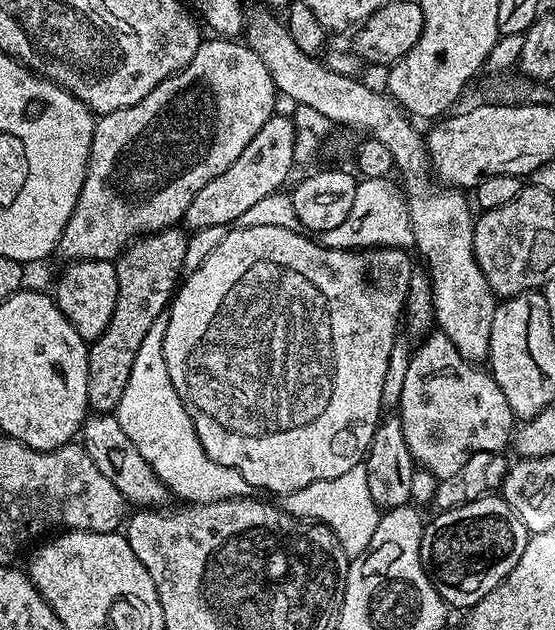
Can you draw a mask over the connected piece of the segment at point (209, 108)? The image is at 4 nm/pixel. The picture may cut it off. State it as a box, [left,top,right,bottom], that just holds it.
[59,38,275,261]

